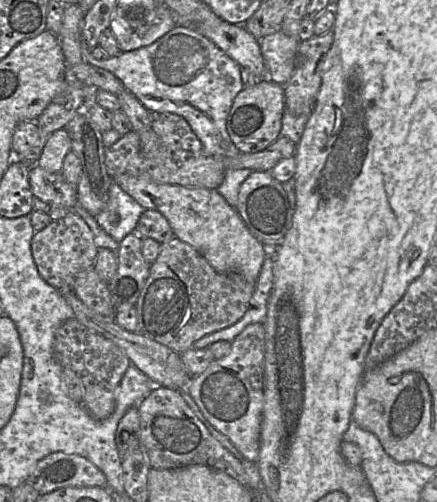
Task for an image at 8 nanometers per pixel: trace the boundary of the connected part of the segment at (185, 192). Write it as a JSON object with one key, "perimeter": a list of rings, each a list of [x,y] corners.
{"perimeter":[[[127,174],[113,177],[113,182],[145,209],[160,212],[168,220],[174,237],[193,247],[217,272],[241,274],[256,285],[266,257],[265,246],[250,233],[238,211],[217,190],[155,183]]]}

